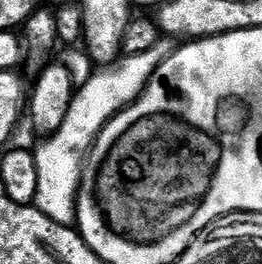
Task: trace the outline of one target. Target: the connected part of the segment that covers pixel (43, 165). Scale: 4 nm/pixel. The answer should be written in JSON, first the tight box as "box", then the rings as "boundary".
{"box":[34,37,174,227],"boundary":[[[160,37],[146,53],[134,53],[117,58],[111,65],[97,70],[90,81],[79,84],[72,99],[66,119],[57,131],[51,132],[34,147],[38,165],[38,193],[35,207],[50,221],[58,221],[67,227],[76,222],[76,195],[80,192],[80,178],[84,175],[84,164],[92,144],[117,111],[123,111],[140,98],[153,73],[172,56],[174,43],[171,38]]]}

